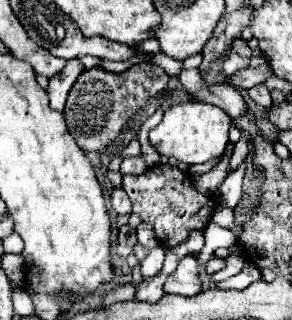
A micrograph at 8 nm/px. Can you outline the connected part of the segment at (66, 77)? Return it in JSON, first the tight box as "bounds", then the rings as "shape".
{"bounds":[48,60,84,110],"shape":[[[68,60],[64,70],[50,80],[48,96],[50,96],[50,106],[54,110],[64,110],[66,96],[82,72],[84,72],[84,66],[80,64],[80,60]]]}

